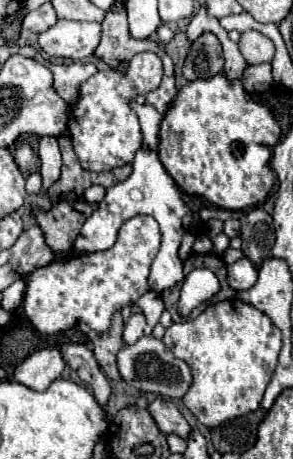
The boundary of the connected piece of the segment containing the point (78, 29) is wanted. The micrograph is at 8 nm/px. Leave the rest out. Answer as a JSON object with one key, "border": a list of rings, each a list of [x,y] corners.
{"border":[[[57,21],[39,35],[39,45],[49,57],[79,60],[92,56],[101,36],[101,23]]]}

